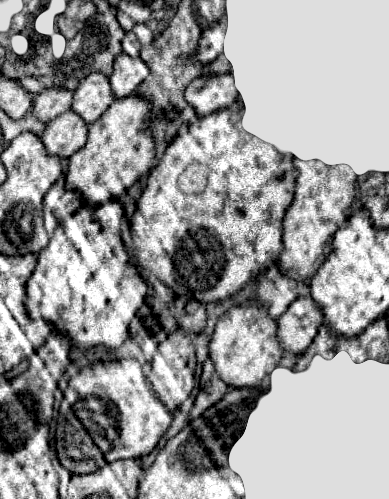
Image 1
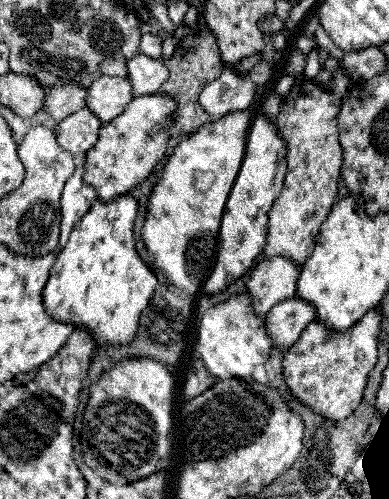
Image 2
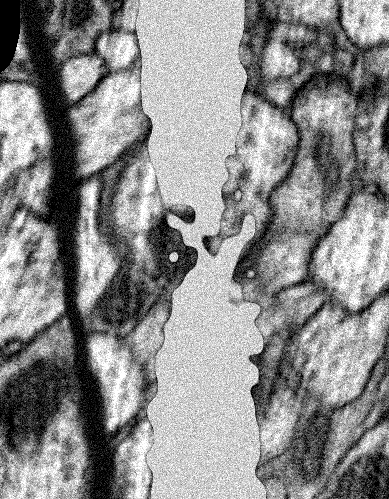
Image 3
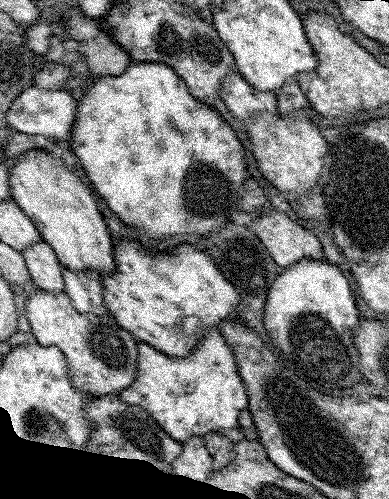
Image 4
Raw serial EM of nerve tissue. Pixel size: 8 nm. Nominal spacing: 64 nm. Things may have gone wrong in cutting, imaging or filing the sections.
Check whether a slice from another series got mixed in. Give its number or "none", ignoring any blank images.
none

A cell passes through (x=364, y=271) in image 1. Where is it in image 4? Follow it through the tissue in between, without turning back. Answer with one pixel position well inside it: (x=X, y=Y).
(x=268, y=43)

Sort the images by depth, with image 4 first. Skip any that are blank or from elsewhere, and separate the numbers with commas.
4, 3, 2, 1

